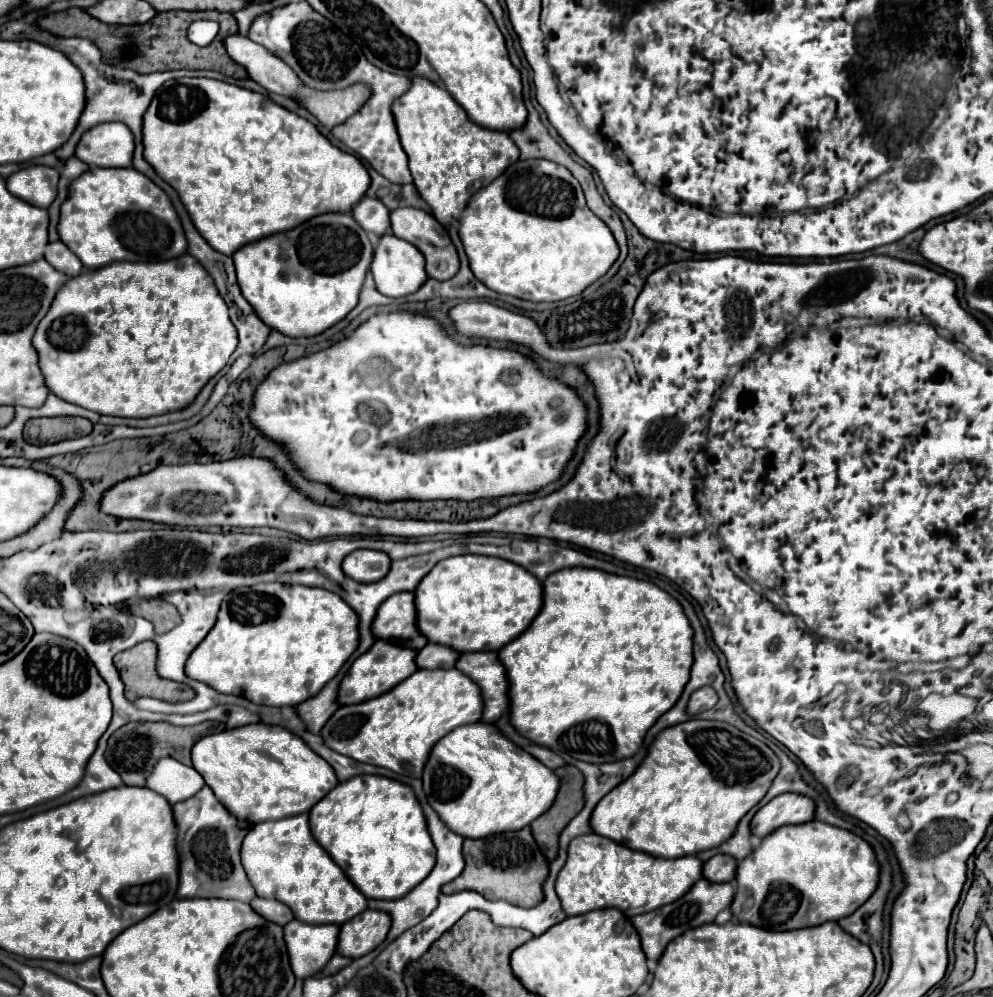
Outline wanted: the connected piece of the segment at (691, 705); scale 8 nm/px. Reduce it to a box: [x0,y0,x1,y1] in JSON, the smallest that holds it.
[688,686,718,714]

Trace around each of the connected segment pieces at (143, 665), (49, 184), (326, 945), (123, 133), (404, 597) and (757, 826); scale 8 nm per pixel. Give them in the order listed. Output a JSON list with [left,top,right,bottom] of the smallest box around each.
[[114,642,196,702],[6,166,58,208],[284,920,340,978],[76,122,134,168],[372,592,428,650],[752,794,816,838]]

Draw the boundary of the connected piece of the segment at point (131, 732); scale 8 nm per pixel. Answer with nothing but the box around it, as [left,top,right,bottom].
[106,722,170,786]

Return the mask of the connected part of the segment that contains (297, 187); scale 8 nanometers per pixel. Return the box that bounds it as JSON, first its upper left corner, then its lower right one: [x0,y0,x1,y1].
[144,78,370,256]

